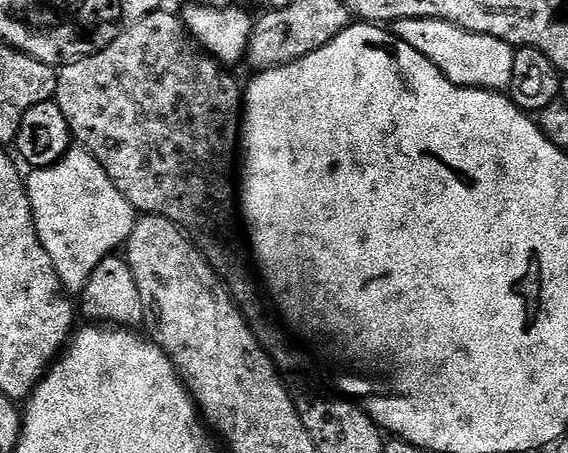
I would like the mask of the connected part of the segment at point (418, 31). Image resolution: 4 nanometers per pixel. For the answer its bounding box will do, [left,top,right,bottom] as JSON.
[392,20,514,91]

